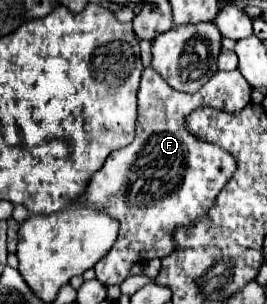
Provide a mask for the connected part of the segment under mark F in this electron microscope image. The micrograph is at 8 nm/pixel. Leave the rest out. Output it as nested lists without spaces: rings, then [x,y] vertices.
[[[145,68],[137,94],[137,134],[135,140],[109,154],[105,166],[89,180],[81,202],[101,206],[119,222],[119,238],[111,252],[95,264],[97,280],[105,286],[119,286],[135,264],[163,258],[173,252],[173,232],[177,226],[189,226],[205,214],[217,194],[233,176],[237,162],[215,144],[193,138],[185,130],[185,118],[199,106],[211,106],[225,112],[239,112],[251,100],[251,86],[239,70],[217,72],[201,90],[185,94],[173,90],[153,70]]]

